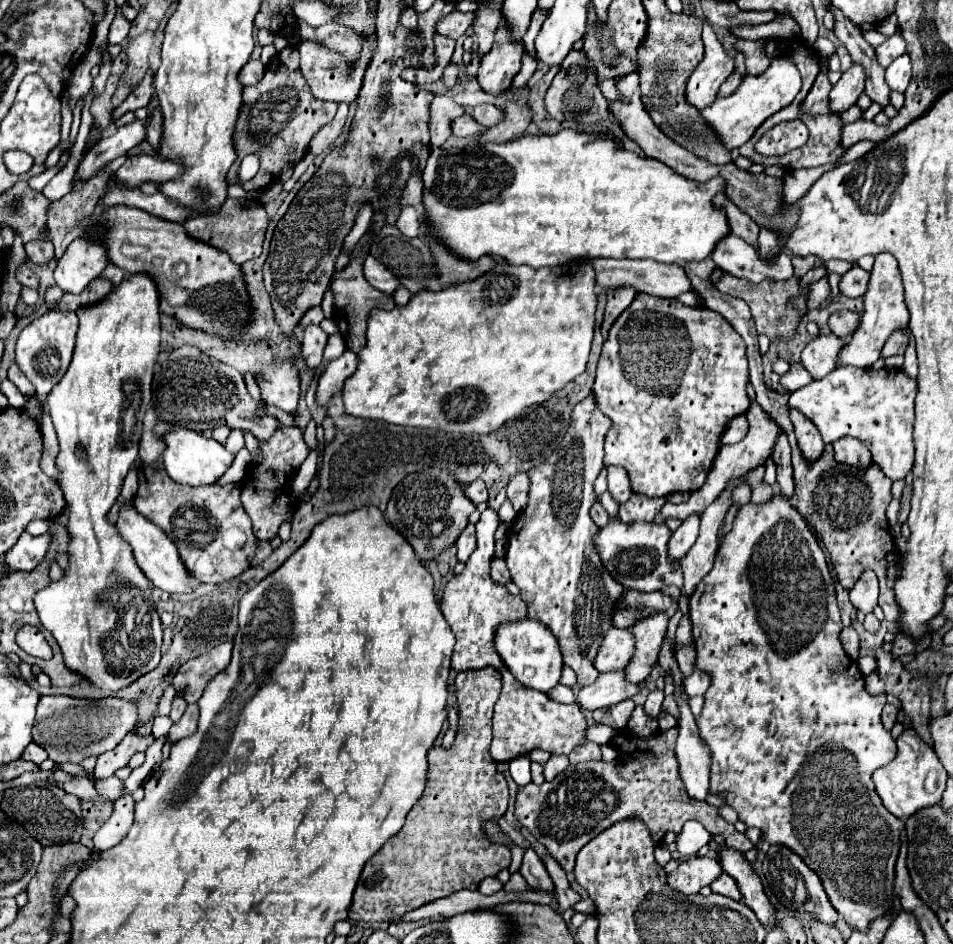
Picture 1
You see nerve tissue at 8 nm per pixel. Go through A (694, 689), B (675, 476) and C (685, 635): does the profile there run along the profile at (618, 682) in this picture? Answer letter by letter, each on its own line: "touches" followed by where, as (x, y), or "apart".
A: apart
B: apart
C: apart

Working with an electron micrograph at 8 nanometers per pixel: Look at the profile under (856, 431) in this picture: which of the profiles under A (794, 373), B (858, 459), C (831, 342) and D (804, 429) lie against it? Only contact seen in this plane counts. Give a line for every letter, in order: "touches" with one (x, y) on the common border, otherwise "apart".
A: touches (800, 387)
B: touches (860, 441)
C: touches (824, 376)
D: touches (812, 423)

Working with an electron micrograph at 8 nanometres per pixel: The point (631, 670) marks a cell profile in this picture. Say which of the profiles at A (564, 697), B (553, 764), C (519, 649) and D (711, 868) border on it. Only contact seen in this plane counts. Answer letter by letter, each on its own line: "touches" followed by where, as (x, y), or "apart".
A: apart
B: apart
C: apart
D: apart

